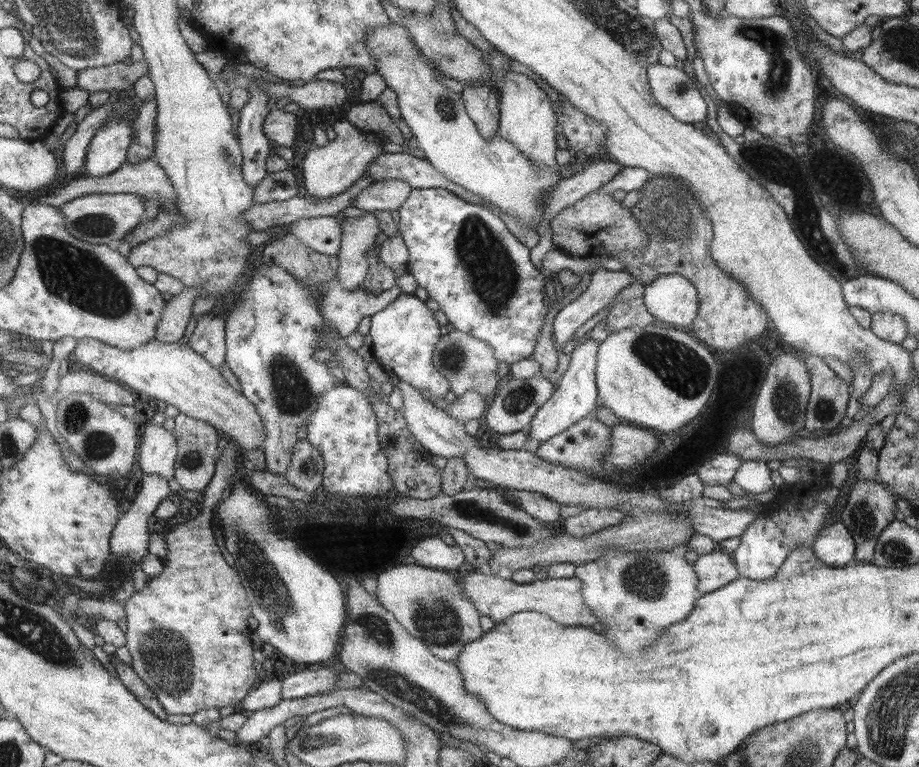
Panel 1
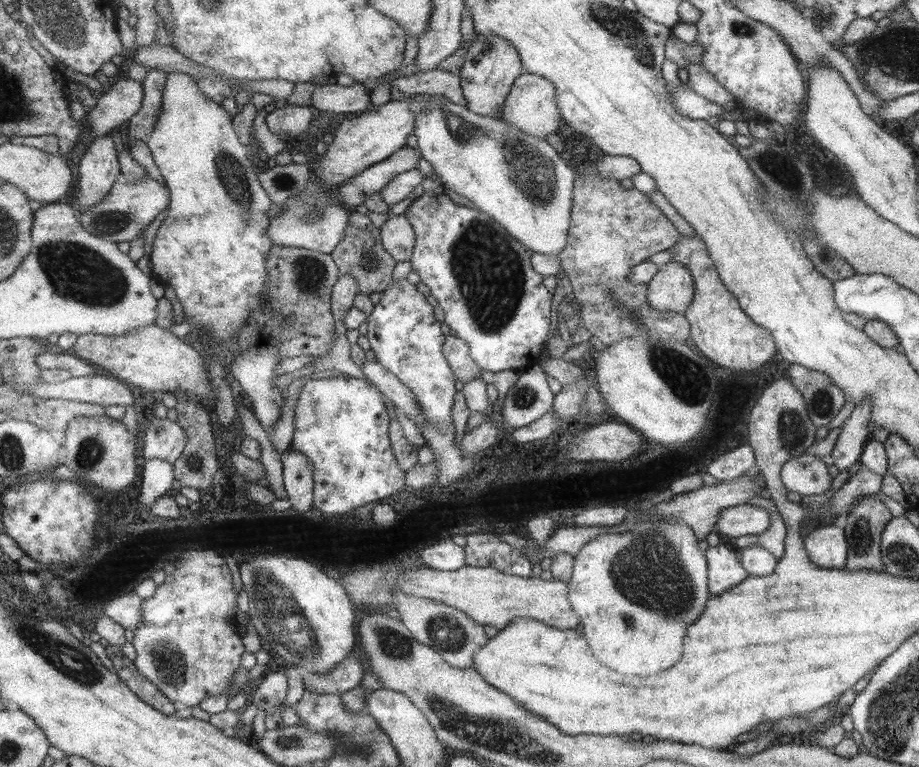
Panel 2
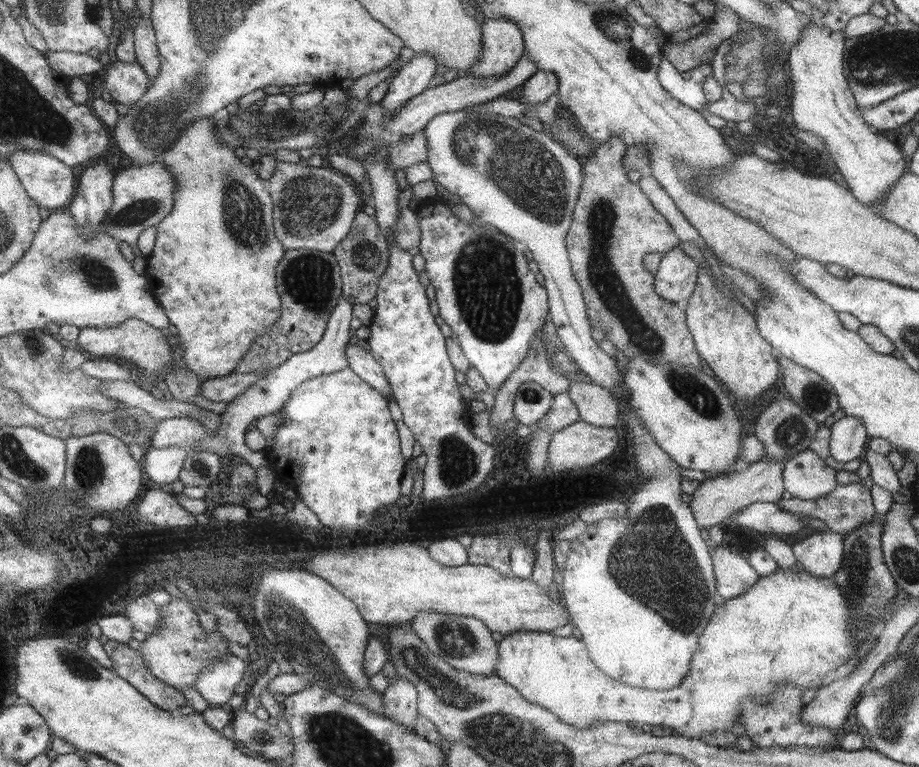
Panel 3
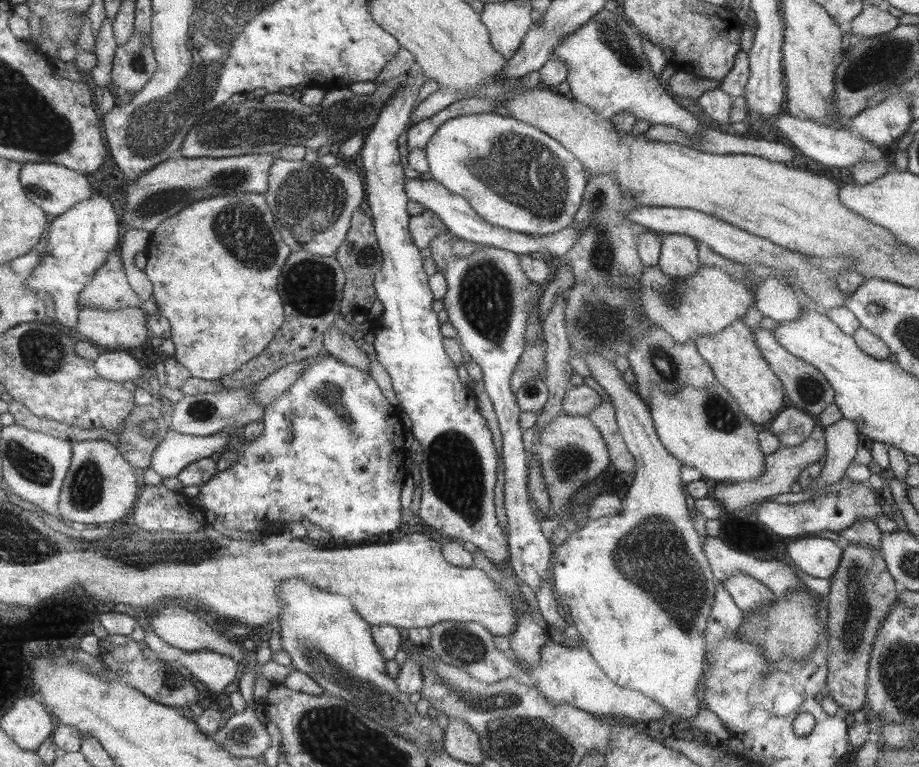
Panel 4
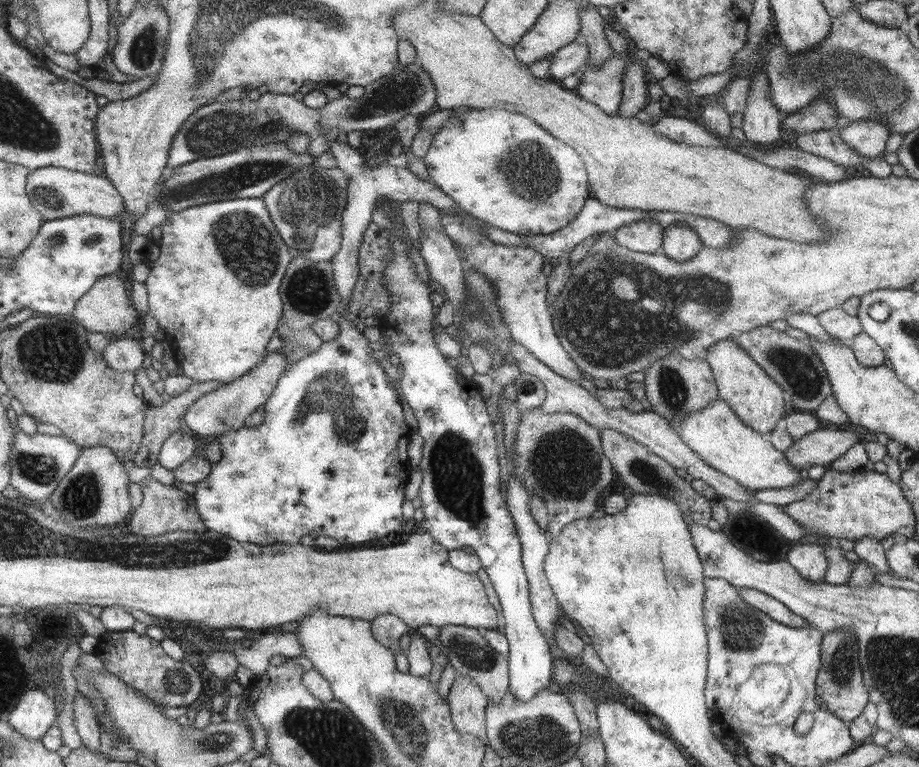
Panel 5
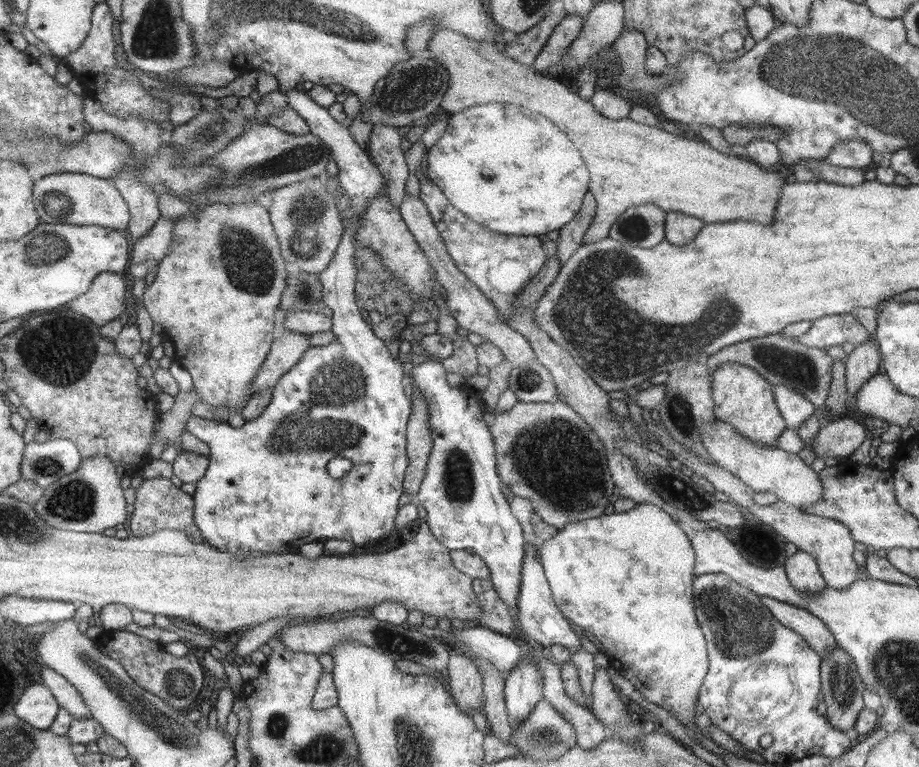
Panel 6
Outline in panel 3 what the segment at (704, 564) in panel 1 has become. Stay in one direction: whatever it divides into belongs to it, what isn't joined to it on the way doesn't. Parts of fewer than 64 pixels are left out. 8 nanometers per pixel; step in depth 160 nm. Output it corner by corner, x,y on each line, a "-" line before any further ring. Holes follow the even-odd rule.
714,545
712,560
717,594
721,601
737,597
741,591
755,585
759,578
759,574
749,567
745,558
739,558
723,546

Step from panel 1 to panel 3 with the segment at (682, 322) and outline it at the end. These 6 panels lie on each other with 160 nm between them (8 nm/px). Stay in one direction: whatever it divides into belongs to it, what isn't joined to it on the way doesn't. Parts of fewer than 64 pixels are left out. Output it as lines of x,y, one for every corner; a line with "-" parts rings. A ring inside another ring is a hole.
677,247
664,253
654,274
656,294
673,304
689,299
696,289
698,269
698,264

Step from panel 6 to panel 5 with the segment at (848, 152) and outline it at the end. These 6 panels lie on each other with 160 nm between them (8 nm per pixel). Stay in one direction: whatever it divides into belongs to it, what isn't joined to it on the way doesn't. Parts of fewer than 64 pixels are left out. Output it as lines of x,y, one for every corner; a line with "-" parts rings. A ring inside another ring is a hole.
868,118
843,124
838,134
856,153
862,157
873,158
885,152
890,128
881,121

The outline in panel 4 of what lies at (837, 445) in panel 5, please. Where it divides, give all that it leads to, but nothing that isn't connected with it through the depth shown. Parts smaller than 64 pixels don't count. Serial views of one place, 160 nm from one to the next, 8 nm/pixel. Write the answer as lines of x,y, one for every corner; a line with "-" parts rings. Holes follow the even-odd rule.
816,426
811,434
797,446
781,447
771,454
764,456
764,465
761,472
753,479
739,482
719,482
713,488
711,497
717,500
721,508
737,510
743,506
752,506
755,502
763,502
765,498
789,492
797,473
808,464
817,463
825,454
825,441
823,428

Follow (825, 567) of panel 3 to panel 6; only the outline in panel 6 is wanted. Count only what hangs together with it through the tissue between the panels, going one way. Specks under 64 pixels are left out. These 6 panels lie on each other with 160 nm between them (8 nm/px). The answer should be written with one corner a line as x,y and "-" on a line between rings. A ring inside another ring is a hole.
796,549
786,558
783,568
788,581
802,593
817,594
827,586
817,566
816,559
805,551

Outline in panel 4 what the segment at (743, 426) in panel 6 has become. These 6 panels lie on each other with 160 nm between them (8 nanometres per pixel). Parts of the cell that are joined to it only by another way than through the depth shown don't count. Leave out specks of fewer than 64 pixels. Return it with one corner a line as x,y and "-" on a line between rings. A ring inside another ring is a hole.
736,320
718,333
696,336
694,343
701,359
712,370
715,384
725,387
725,390
732,394
745,418
749,418
753,426
762,428
780,413
783,390
782,382
763,358
760,350
757,350
753,339
751,328
747,328
743,320

